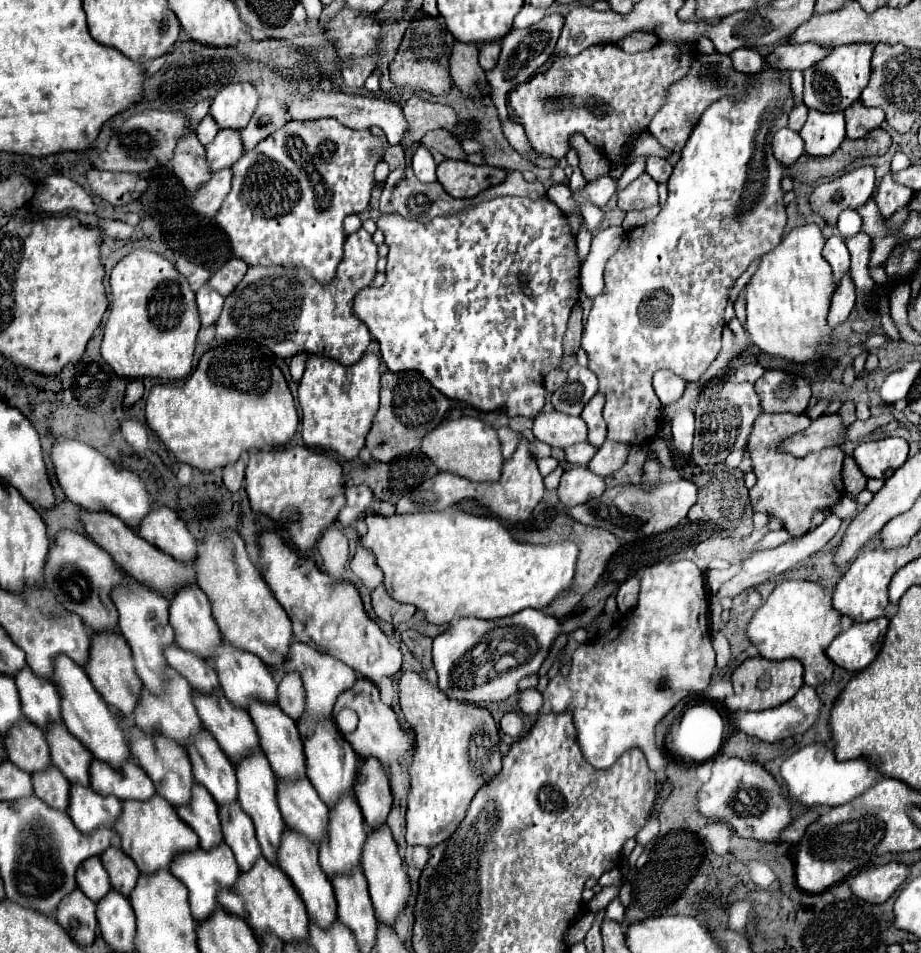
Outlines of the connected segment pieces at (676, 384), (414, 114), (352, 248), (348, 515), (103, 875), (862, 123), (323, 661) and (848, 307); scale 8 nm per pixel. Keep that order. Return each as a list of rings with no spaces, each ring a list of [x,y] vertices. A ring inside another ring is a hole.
[[[667,369],[657,371],[657,373],[653,375],[653,389],[655,389],[655,393],[657,393],[657,397],[659,397],[659,401],[661,401],[663,405],[675,403],[675,401],[683,395],[685,385],[687,385],[687,383],[685,383],[681,377],[677,377],[675,373],[671,373],[671,371],[667,371]]]
[[[413,95],[405,105],[403,105],[403,115],[407,119],[407,133],[411,135],[411,139],[421,141],[421,137],[431,131],[431,129],[447,129],[447,131],[455,131],[457,127],[457,111],[449,105],[441,105],[441,103],[433,103],[427,99],[421,99],[417,95]]]
[[[361,227],[357,233],[347,235],[343,261],[329,287],[321,287],[307,271],[291,265],[253,265],[235,291],[225,299],[225,307],[217,319],[217,339],[261,339],[261,345],[269,347],[269,351],[281,359],[307,353],[353,365],[365,353],[371,335],[365,323],[353,315],[351,303],[357,291],[375,279],[377,261],[377,245]]]
[[[367,485],[347,487],[345,497],[347,497],[347,505],[341,509],[337,521],[343,527],[353,527],[361,517],[365,517],[371,511],[375,497],[373,497],[373,491]]]
[[[99,857],[87,859],[79,869],[77,869],[77,887],[93,901],[99,903],[109,891],[111,891],[111,881],[109,875],[101,863]]]
[[[861,101],[849,105],[843,113],[847,119],[847,139],[859,139],[885,121],[885,111],[881,107],[865,107]]]
[[[293,641],[291,647],[291,657],[289,663],[285,665],[285,669],[295,669],[301,673],[303,679],[303,687],[305,687],[305,711],[301,715],[301,719],[331,719],[333,713],[333,705],[337,701],[337,697],[349,689],[353,689],[355,681],[357,681],[357,673],[345,665],[343,661],[337,661],[335,657],[329,657],[327,653],[319,653],[317,649]]]
[[[847,273],[831,299],[831,309],[827,315],[829,329],[835,329],[837,325],[841,325],[849,317],[849,313],[853,311],[853,305],[855,305],[855,287],[853,287],[851,275]]]

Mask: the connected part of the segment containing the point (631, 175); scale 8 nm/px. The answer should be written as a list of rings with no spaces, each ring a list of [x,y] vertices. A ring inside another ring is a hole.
[[[639,157],[639,159],[635,159],[631,165],[627,165],[627,169],[623,171],[623,175],[621,175],[617,181],[617,192],[623,190],[627,185],[629,185],[629,183],[631,183],[633,179],[641,173],[641,171],[645,171],[645,167],[643,167],[645,161],[643,161],[643,159],[645,159],[645,157]]]

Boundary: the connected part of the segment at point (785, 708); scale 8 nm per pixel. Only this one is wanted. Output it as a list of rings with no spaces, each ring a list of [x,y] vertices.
[[[803,685],[799,689],[799,693],[789,699],[787,703],[779,705],[779,707],[773,707],[773,709],[765,709],[765,711],[757,711],[757,713],[735,713],[733,715],[733,723],[739,731],[747,733],[749,737],[757,737],[765,743],[777,743],[781,739],[787,739],[787,737],[795,737],[795,735],[803,735],[817,719],[819,715],[819,707],[821,707],[821,701],[815,693],[813,687],[809,685]]]

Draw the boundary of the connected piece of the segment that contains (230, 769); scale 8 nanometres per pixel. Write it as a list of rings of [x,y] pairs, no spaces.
[[[203,731],[193,737],[187,747],[189,759],[193,763],[193,777],[199,785],[203,785],[217,805],[233,805],[237,803],[237,775],[233,763],[225,757],[217,741]]]

